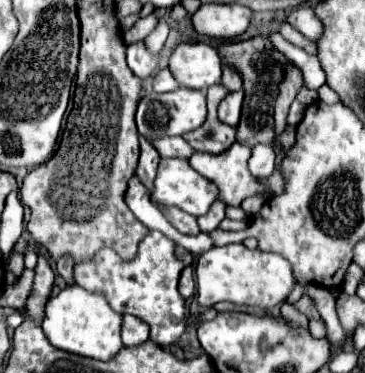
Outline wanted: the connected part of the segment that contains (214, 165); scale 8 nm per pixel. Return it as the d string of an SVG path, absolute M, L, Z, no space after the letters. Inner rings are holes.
M234 142L222 154L196 152L194 158L190 158L188 162L196 172L218 186L220 198L226 202L226 206L240 206L246 196L252 196L256 192L264 192L266 198L270 196L268 188L258 184L250 174L248 160L250 148Z

